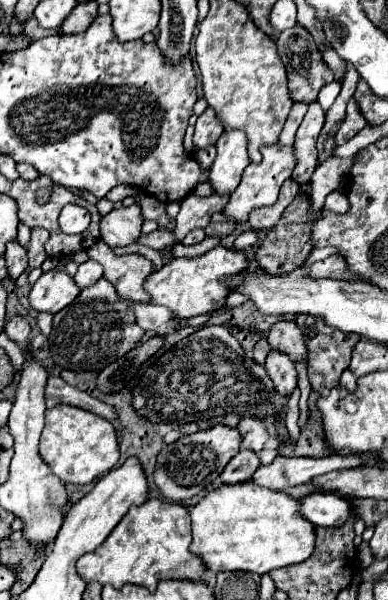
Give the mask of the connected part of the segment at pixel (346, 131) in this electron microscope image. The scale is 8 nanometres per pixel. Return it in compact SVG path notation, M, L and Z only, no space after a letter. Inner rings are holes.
M350 98L348 104L346 104L346 118L344 118L340 130L336 132L336 144L338 144L338 146L344 144L346 138L352 138L352 136L358 134L364 126L366 126L366 118L362 116L356 100Z

